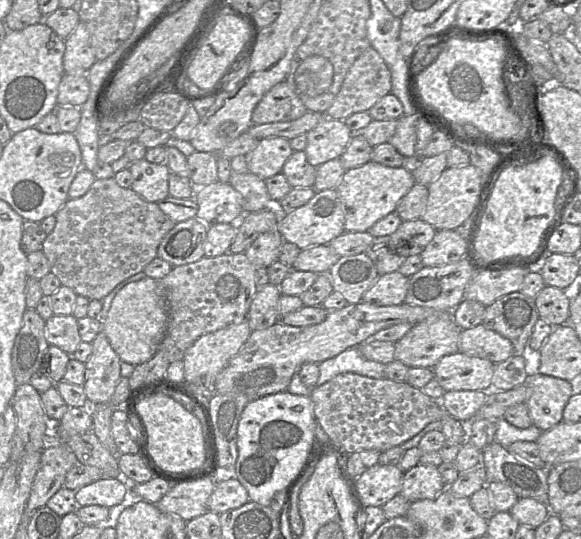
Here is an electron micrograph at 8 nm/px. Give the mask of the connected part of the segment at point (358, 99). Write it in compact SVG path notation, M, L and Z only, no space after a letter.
M369 46L353 62L345 75L341 88L332 105L326 111L326 117L345 120L350 115L369 111L383 96L391 91L391 74L379 53Z

